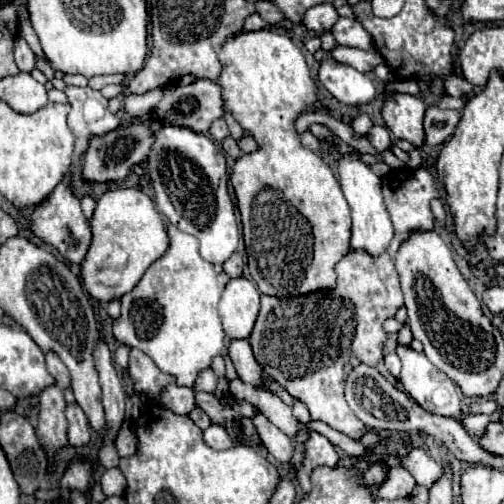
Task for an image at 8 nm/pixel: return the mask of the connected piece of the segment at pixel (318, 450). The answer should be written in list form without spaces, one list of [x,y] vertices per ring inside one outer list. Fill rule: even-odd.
[[[313,433],[311,439],[307,441],[307,453],[305,453],[303,467],[297,471],[297,483],[301,485],[301,489],[305,493],[309,493],[309,489],[311,489],[309,487],[309,473],[321,465],[335,467],[337,461],[339,461],[339,455],[335,453],[335,447],[319,433]]]

